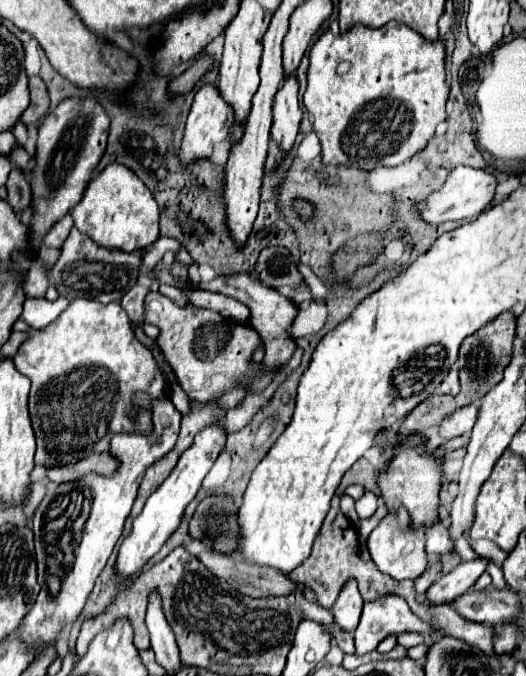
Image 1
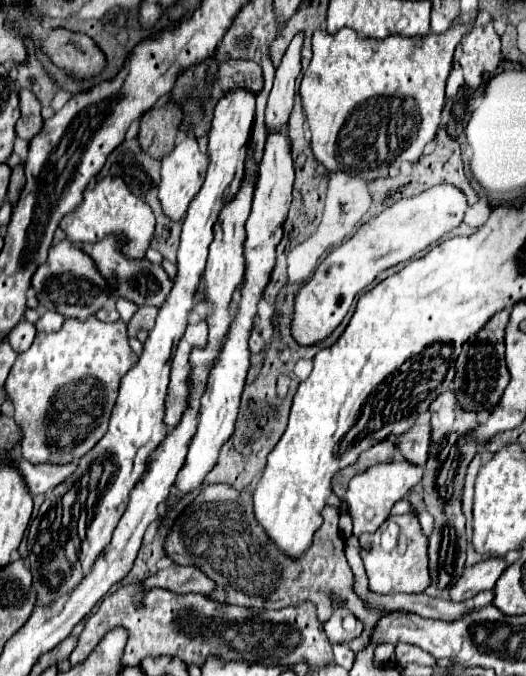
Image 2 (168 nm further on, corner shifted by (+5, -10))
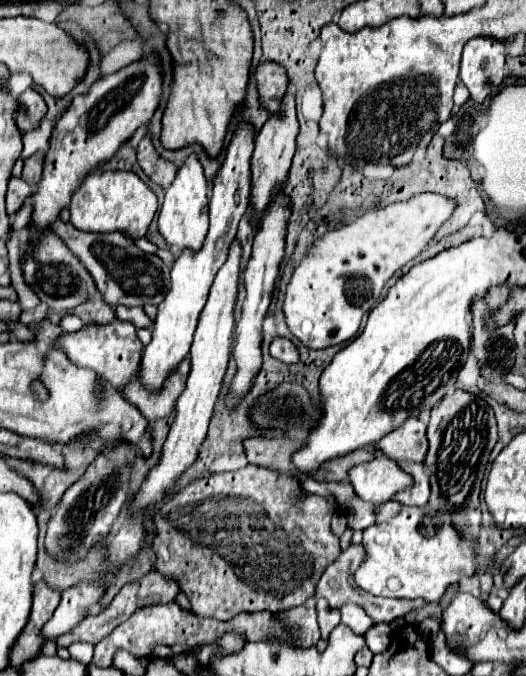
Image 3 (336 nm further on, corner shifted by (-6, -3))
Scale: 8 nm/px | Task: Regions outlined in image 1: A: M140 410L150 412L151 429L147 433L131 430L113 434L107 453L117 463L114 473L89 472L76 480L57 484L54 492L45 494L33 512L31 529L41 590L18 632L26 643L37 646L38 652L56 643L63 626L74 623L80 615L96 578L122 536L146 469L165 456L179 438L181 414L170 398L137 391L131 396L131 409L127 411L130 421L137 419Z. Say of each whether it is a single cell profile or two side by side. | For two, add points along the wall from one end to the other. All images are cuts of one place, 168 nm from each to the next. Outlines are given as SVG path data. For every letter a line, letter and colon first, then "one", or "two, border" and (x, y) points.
A: one

